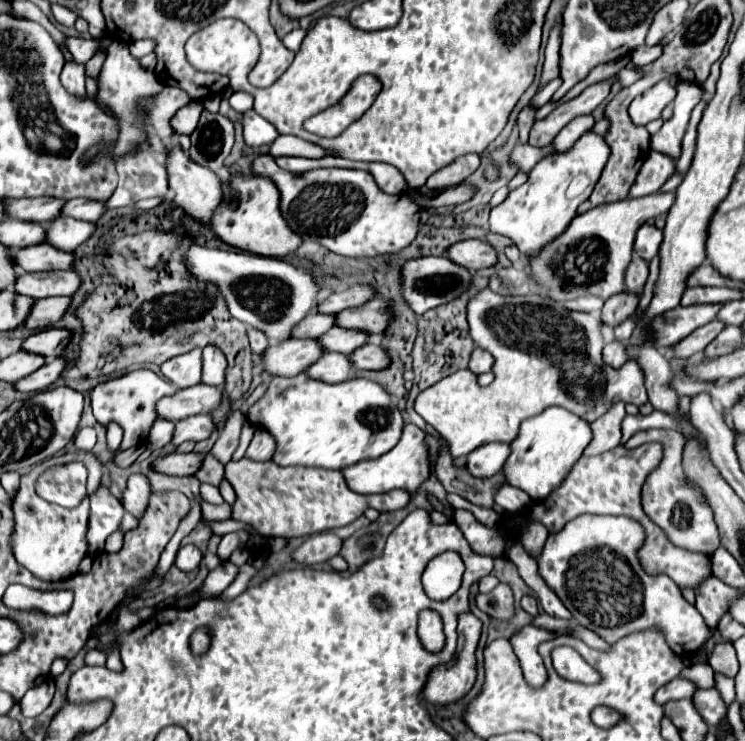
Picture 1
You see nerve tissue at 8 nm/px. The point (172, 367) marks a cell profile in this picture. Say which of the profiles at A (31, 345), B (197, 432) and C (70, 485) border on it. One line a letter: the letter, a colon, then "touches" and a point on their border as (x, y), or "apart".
A: apart
B: apart
C: apart

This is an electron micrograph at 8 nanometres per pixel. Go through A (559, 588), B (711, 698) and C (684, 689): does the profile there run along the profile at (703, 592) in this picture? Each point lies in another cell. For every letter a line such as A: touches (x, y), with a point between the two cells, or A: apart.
A: touches (703, 619)
B: apart
C: apart

